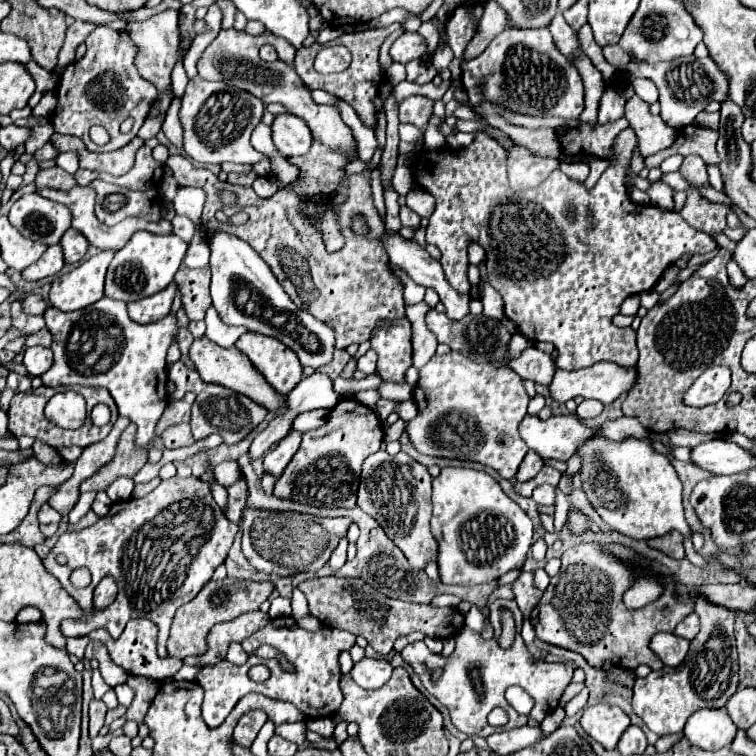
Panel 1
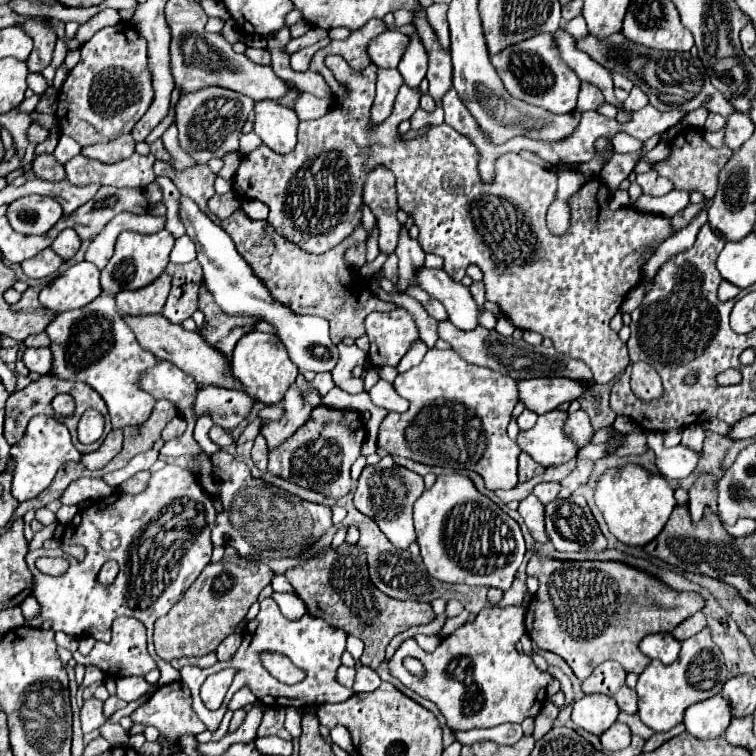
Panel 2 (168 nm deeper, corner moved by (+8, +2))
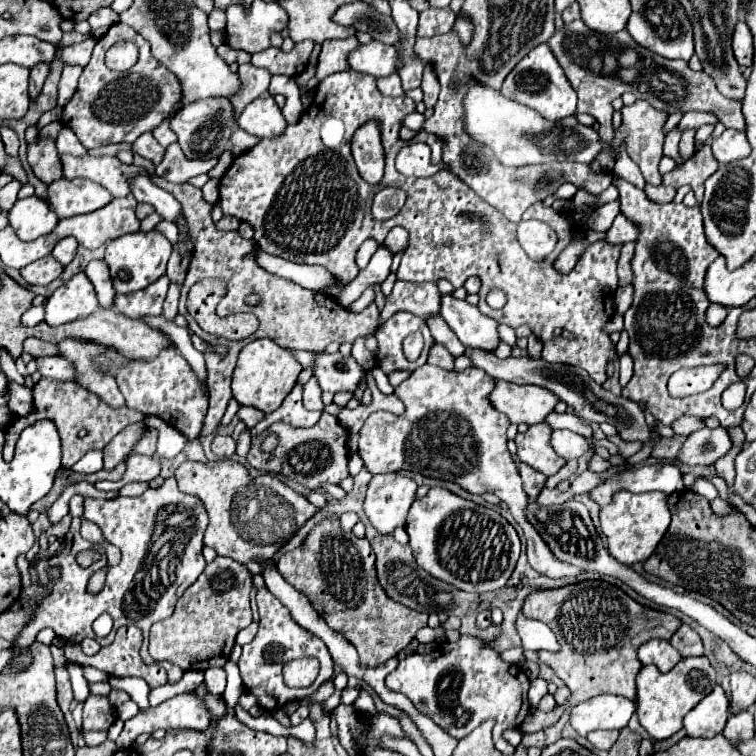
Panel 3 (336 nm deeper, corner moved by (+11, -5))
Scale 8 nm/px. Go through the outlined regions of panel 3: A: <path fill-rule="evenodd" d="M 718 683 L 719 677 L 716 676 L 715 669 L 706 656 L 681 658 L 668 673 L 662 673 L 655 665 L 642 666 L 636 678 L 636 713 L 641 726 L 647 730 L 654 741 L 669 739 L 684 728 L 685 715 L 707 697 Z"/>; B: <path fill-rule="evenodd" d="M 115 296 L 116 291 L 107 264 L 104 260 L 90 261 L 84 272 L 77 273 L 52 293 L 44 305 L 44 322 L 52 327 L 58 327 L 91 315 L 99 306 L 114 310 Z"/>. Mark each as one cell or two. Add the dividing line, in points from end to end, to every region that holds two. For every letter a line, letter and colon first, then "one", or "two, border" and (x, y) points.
A: one
B: two, border (84, 272), (92, 284), (99, 305)

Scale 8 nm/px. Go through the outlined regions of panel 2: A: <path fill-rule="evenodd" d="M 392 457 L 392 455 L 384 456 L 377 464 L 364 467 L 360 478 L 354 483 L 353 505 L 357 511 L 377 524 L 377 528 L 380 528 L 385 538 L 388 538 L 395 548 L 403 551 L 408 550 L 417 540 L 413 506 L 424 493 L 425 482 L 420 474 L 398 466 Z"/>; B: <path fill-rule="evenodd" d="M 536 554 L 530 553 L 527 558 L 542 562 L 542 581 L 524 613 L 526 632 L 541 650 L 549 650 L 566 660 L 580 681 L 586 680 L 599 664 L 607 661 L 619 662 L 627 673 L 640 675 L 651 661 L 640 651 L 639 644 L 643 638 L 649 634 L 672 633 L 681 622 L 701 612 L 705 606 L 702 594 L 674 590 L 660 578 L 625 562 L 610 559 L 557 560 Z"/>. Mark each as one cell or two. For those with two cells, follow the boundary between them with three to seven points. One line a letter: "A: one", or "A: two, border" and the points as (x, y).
A: one
B: one

